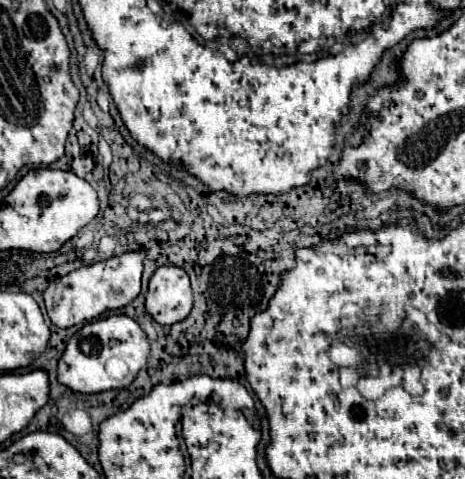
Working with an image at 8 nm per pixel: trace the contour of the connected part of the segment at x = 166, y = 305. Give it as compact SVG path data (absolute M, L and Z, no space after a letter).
M174 265L158 267L150 279L146 311L160 325L174 325L192 311L192 289L184 269Z

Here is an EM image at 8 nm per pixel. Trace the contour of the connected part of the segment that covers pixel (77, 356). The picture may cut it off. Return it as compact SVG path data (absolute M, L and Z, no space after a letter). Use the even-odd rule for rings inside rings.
M110 315L86 323L68 341L62 359L58 361L58 381L78 393L102 393L108 389L128 387L138 371L146 367L150 343L140 325L128 315Z

